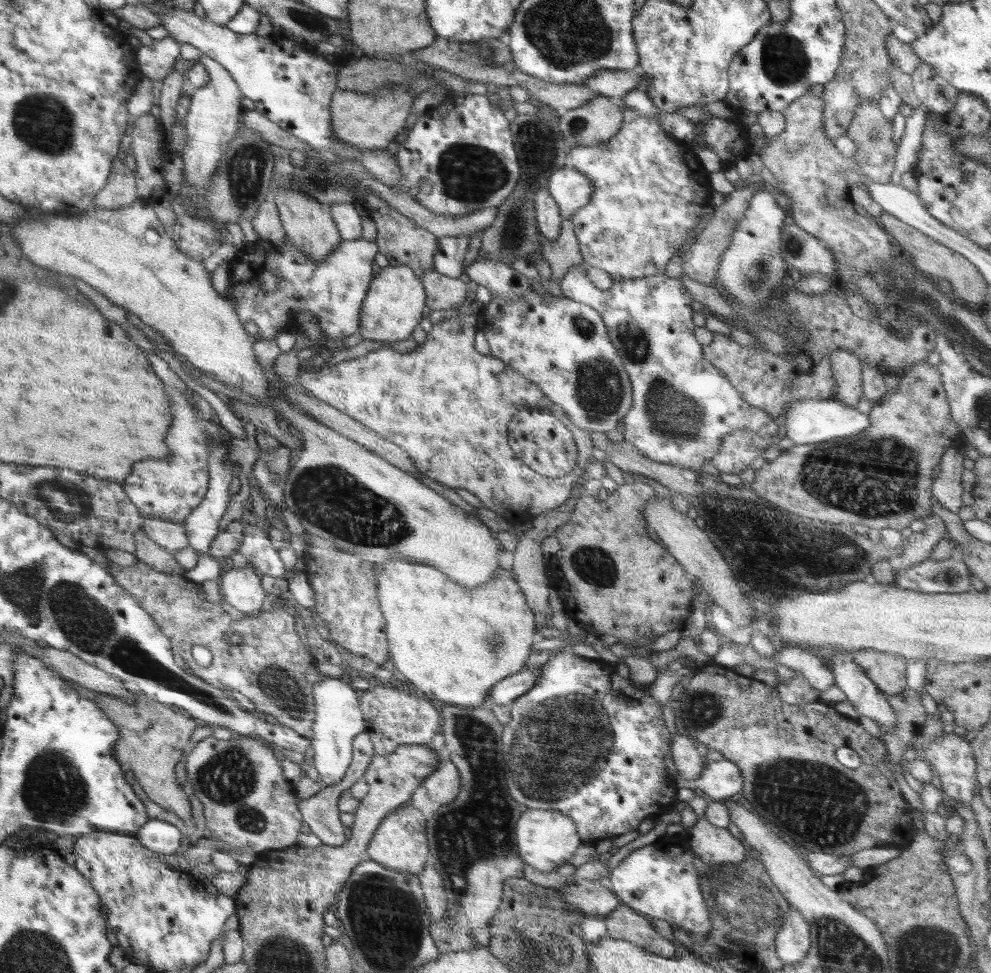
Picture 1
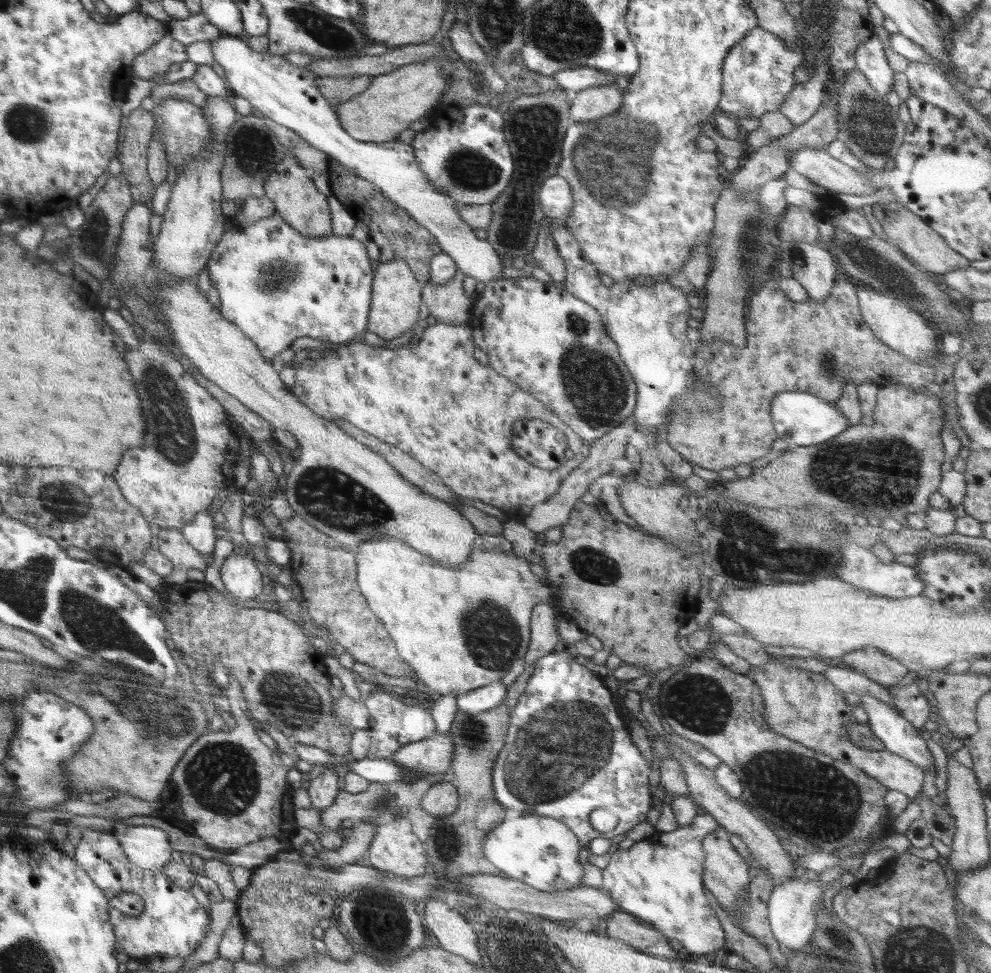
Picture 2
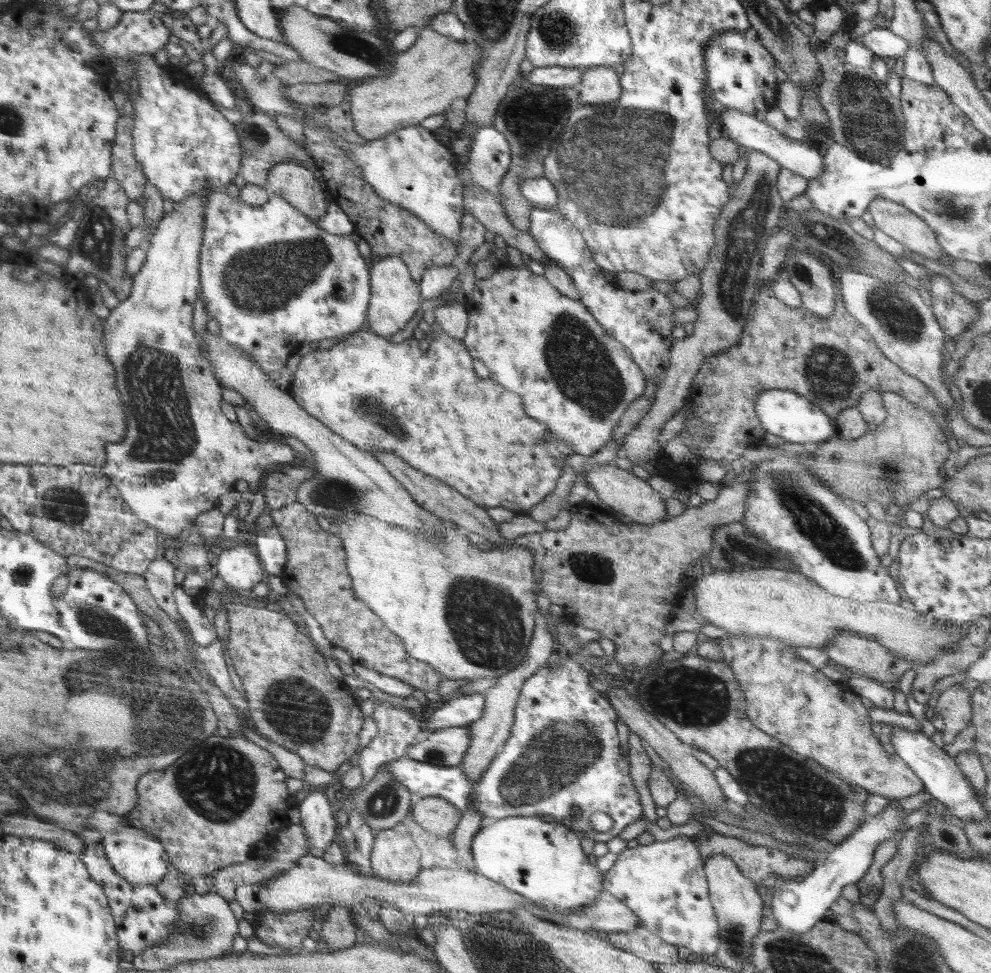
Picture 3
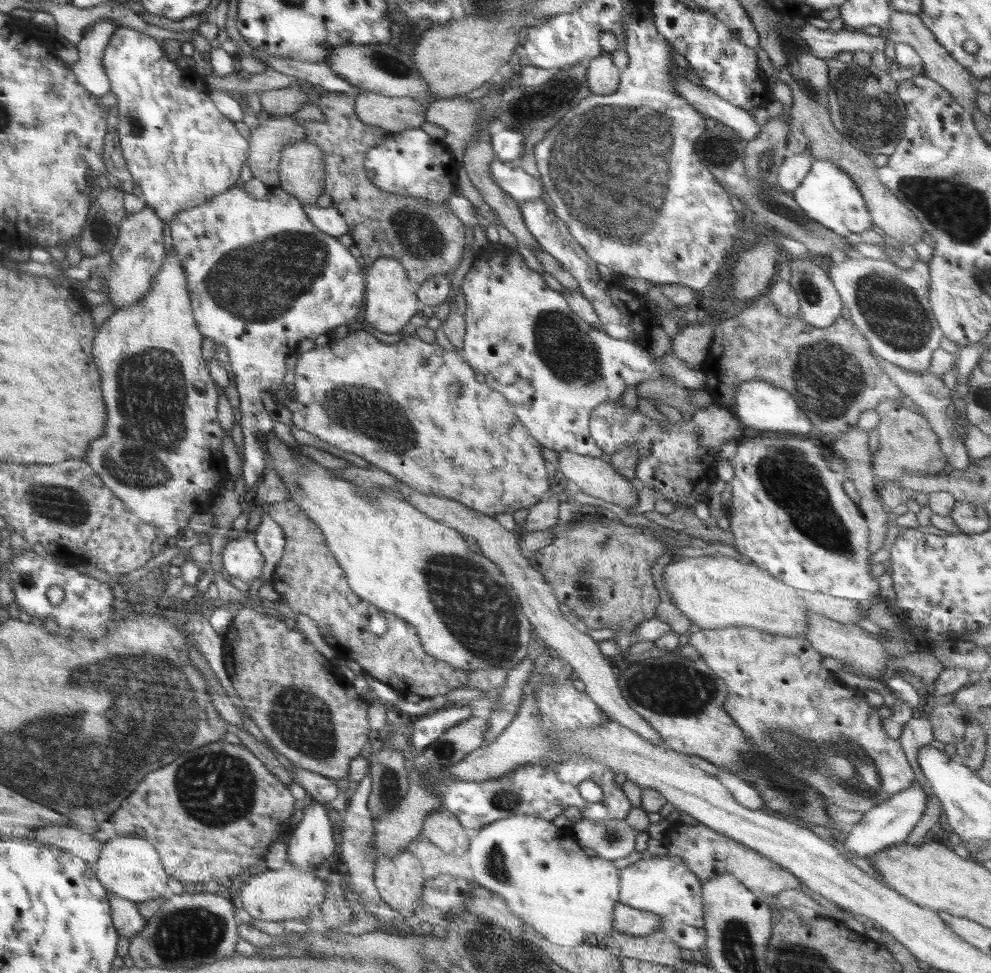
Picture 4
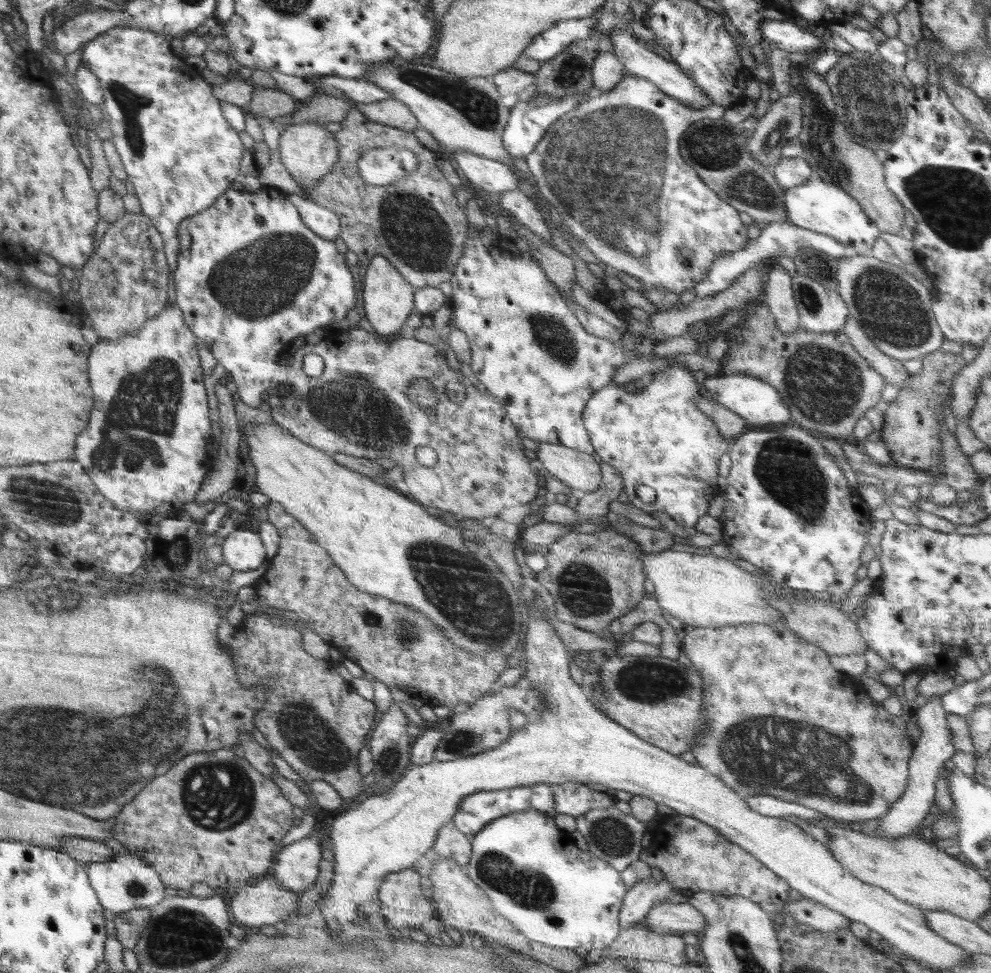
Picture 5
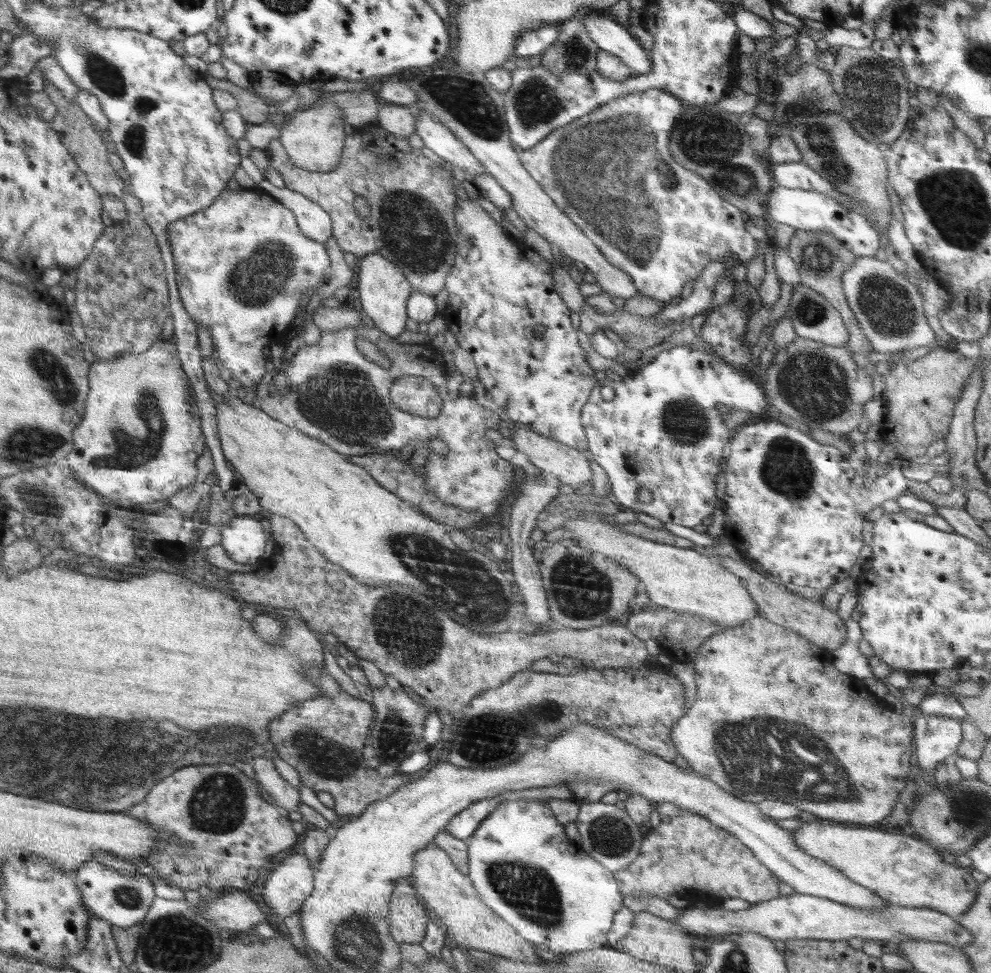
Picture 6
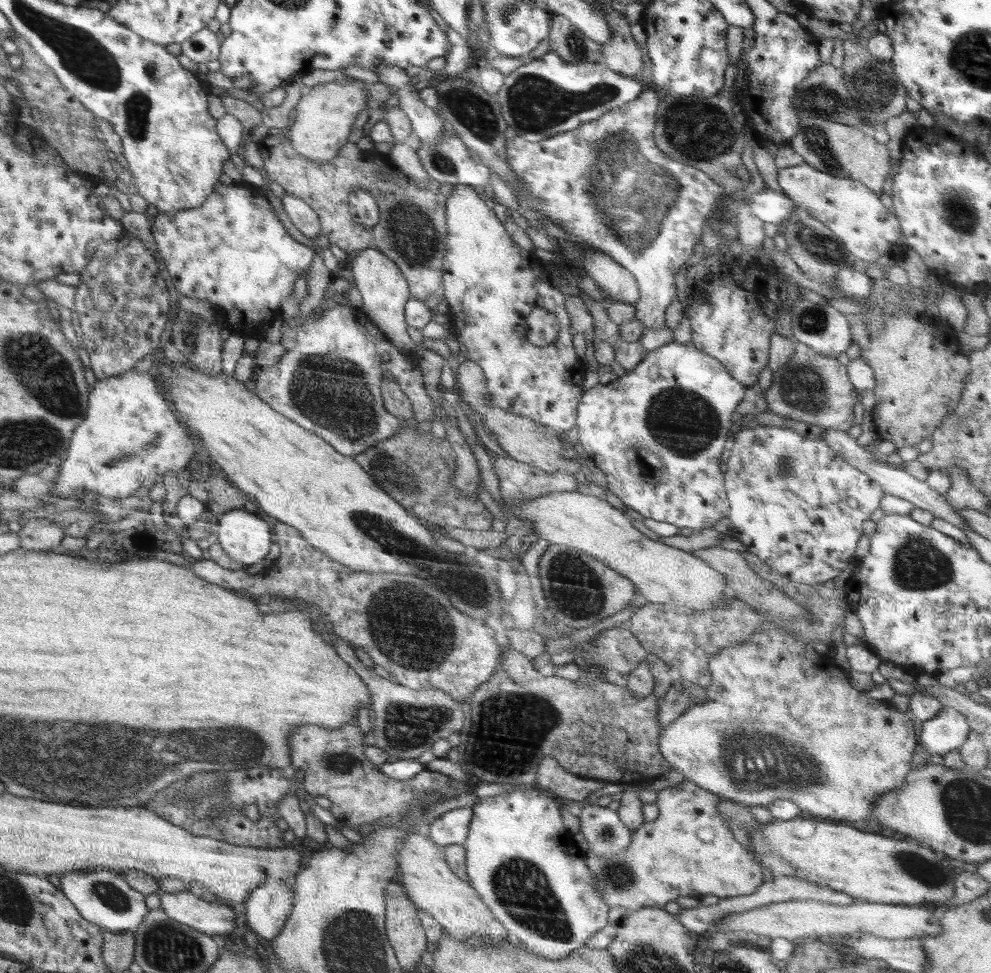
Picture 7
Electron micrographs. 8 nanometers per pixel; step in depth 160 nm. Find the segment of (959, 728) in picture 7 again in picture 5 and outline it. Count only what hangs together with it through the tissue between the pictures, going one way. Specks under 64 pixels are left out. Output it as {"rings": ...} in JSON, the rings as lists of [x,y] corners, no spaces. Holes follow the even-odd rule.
{"rings":[[[941,696],[932,699],[913,711],[913,718],[920,728],[920,736],[913,747],[909,760],[909,782],[903,795],[890,807],[890,810],[881,818],[877,835],[898,838],[911,835],[912,831],[925,818],[935,800],[936,781],[942,775],[944,762],[954,756],[955,748],[951,743],[951,730],[947,723],[947,712],[941,707]]]}

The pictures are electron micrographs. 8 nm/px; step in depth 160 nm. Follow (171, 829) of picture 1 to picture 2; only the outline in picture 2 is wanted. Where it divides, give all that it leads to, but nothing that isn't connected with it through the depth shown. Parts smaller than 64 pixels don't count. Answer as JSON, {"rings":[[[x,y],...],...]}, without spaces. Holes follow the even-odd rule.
{"rings":[[[132,826],[116,832],[127,858],[144,870],[162,870],[170,862],[168,834],[156,826]]]}

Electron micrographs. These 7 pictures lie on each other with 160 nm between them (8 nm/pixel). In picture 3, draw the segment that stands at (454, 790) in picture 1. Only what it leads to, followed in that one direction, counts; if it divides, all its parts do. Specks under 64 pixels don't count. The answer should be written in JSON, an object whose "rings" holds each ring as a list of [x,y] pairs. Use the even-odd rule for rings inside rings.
{"rings":[[[436,796],[417,799],[410,814],[424,830],[448,840],[462,815],[451,802]]]}

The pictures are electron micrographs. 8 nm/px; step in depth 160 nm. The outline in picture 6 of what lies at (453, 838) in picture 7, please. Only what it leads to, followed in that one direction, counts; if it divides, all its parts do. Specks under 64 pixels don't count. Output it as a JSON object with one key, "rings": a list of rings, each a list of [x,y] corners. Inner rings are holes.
{"rings":[[[496,798],[473,802],[467,809],[453,816],[443,830],[460,840],[468,840],[483,818],[486,818],[498,805]]]}

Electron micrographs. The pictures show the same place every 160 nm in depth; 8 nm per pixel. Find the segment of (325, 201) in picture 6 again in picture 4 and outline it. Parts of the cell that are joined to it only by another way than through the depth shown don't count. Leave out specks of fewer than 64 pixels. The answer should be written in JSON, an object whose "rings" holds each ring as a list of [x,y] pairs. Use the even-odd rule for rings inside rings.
{"rings":[[[329,93],[328,96],[320,98],[315,106],[323,112],[324,118],[321,121],[306,120],[303,123],[304,138],[316,143],[322,150],[324,158],[327,159],[328,195],[333,200],[333,206],[346,219],[349,234],[354,245],[360,248],[361,257],[366,264],[371,265],[377,258],[394,258],[405,268],[407,277],[421,284],[431,276],[453,272],[462,260],[464,254],[463,222],[450,210],[446,203],[433,205],[422,197],[399,195],[380,190],[366,177],[365,155],[367,152],[378,146],[392,132],[381,129],[377,126],[365,125],[355,111],[355,95],[342,94],[336,96]]]}

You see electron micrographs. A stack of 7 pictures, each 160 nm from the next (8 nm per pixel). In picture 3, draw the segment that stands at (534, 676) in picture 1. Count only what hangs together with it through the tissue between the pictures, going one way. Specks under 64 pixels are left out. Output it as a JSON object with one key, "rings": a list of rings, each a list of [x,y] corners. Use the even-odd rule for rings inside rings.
{"rings":[[[484,693],[470,695],[454,695],[444,700],[440,708],[424,712],[422,732],[416,742],[427,739],[439,728],[459,727],[474,722],[483,713],[485,705]]]}

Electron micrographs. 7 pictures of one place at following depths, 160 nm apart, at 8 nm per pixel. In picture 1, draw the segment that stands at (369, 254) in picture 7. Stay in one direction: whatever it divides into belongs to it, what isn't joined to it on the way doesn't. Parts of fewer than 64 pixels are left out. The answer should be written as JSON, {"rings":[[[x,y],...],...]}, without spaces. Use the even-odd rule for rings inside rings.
{"rings":[[[406,265],[384,267],[378,276],[373,277],[368,292],[364,297],[360,311],[359,333],[364,339],[380,340],[387,343],[410,338],[414,328],[422,320],[422,309],[426,305],[425,288],[421,279],[416,278],[414,271]]]}

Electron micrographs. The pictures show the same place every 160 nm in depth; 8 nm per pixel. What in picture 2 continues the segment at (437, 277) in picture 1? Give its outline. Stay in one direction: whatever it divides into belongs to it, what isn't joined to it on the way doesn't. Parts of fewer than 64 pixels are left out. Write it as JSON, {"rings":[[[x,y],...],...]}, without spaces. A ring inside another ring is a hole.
{"rings":[[[457,269],[446,284],[434,284],[431,280],[422,283],[422,302],[437,322],[460,326],[467,324],[472,318],[473,304],[462,287],[464,277],[465,274]]]}

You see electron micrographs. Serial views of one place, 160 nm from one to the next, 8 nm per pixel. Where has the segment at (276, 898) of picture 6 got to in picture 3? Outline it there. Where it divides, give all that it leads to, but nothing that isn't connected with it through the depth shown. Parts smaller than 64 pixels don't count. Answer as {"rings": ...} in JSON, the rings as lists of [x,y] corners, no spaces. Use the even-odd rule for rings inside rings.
{"rings":[[[324,790],[313,791],[298,804],[297,809],[307,838],[307,854],[320,858],[334,843],[334,834],[339,827],[328,797]]]}

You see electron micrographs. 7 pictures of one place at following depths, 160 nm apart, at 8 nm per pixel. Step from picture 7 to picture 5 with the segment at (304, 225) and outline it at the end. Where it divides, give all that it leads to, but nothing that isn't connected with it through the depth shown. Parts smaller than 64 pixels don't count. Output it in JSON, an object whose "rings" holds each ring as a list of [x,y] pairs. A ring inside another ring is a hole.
{"rings":[[[294,193],[287,194],[287,197],[299,209],[302,221],[320,238],[334,241],[339,236],[342,225],[335,212]]]}

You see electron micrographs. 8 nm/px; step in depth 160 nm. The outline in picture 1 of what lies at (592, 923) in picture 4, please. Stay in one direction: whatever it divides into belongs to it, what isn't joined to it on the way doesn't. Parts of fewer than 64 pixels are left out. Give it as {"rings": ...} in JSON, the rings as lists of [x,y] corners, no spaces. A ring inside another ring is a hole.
{"rings":[[[528,810],[515,824],[515,848],[521,862],[537,872],[552,872],[570,860],[577,848],[584,844],[576,825],[563,812],[557,810]]]}

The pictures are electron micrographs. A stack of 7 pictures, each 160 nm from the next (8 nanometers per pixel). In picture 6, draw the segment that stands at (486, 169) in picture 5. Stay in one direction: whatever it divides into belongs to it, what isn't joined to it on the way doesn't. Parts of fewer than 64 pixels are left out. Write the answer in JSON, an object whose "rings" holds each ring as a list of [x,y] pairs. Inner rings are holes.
{"rings":[[[422,111],[414,113],[417,117],[415,133],[423,139],[426,148],[430,148],[432,152],[436,153],[436,156],[439,156],[446,163],[462,168],[468,177],[486,174],[484,167],[470,152],[470,149],[446,125],[443,125],[438,119],[433,119],[431,114]]]}

